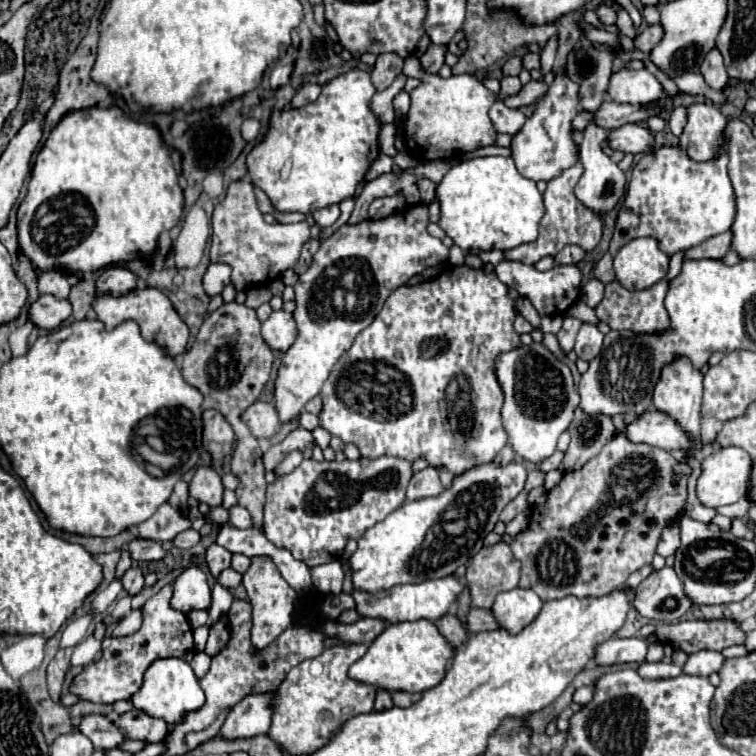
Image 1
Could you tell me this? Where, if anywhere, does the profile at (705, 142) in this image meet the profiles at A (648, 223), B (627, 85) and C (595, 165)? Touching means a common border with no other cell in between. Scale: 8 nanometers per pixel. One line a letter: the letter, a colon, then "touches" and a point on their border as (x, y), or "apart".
A: touches (699, 160)
B: apart
C: apart

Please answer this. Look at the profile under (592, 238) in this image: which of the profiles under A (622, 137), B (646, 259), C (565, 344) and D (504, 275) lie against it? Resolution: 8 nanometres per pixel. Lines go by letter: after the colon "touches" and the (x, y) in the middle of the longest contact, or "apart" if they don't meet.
A: apart
B: apart
C: apart
D: touches (519, 260)

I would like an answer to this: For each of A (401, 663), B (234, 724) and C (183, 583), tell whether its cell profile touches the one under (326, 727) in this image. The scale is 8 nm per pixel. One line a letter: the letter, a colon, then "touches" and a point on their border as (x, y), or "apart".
A: touches (355, 680)
B: touches (271, 713)
C: apart

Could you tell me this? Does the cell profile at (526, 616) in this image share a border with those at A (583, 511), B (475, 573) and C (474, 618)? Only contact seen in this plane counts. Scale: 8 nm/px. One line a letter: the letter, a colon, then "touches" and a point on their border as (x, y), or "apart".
A: touches (533, 592)
B: touches (500, 592)
C: touches (494, 618)

